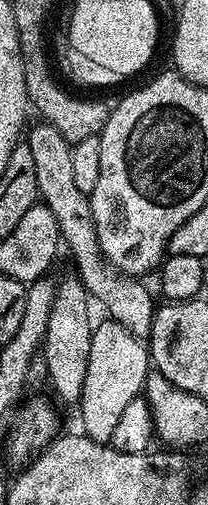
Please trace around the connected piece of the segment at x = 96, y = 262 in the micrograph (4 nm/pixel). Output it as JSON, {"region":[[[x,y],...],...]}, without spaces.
{"region":[[[39,122],[27,129],[26,142],[30,146],[30,155],[34,158],[34,178],[38,178],[39,199],[48,207],[50,214],[60,227],[60,239],[63,247],[68,248],[70,255],[76,259],[76,272],[84,289],[88,291],[93,301],[101,300],[108,307],[107,315],[111,319],[125,324],[132,333],[141,338],[147,338],[152,329],[152,313],[154,303],[148,296],[140,296],[140,288],[135,279],[127,274],[121,274],[107,263],[100,254],[100,244],[96,240],[94,226],[94,210],[89,196],[78,190],[73,176],[70,174],[70,150],[72,145],[53,124]]]}

